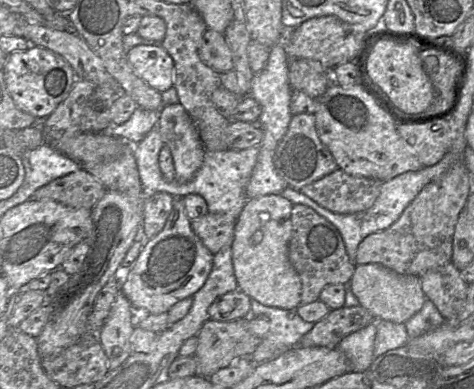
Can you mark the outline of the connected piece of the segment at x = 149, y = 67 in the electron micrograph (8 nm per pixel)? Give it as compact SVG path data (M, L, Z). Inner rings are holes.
M142 44L128 49L134 72L150 87L163 93L174 86L174 61L159 44Z

